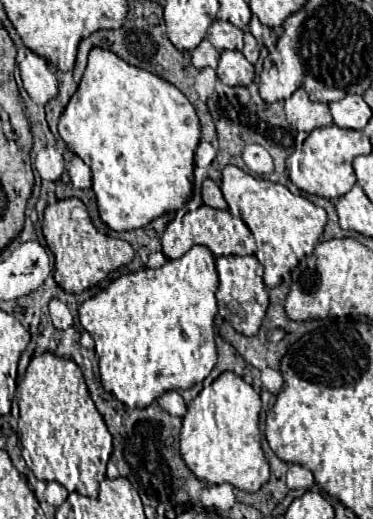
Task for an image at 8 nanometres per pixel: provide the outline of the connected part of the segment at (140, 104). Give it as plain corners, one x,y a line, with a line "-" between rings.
92,48
78,90
60,116
58,132
68,150
90,166
98,212
108,228
116,232
144,228
164,212
180,210
188,202
194,180
194,150
202,136
200,122
190,100
160,76
130,66
110,50

